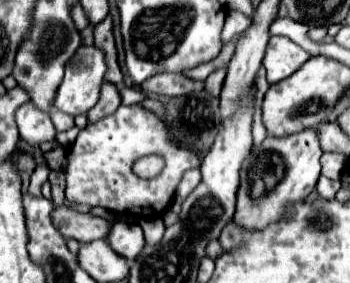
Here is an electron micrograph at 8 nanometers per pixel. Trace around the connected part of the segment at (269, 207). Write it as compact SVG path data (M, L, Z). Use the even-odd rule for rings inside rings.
M304 129L288 137L268 135L260 145L254 145L244 167L240 169L240 187L236 193L236 223L244 231L262 231L270 223L280 221L286 215L288 205L304 201L321 175L322 149L314 129ZM262 193L260 197L252 197Z

